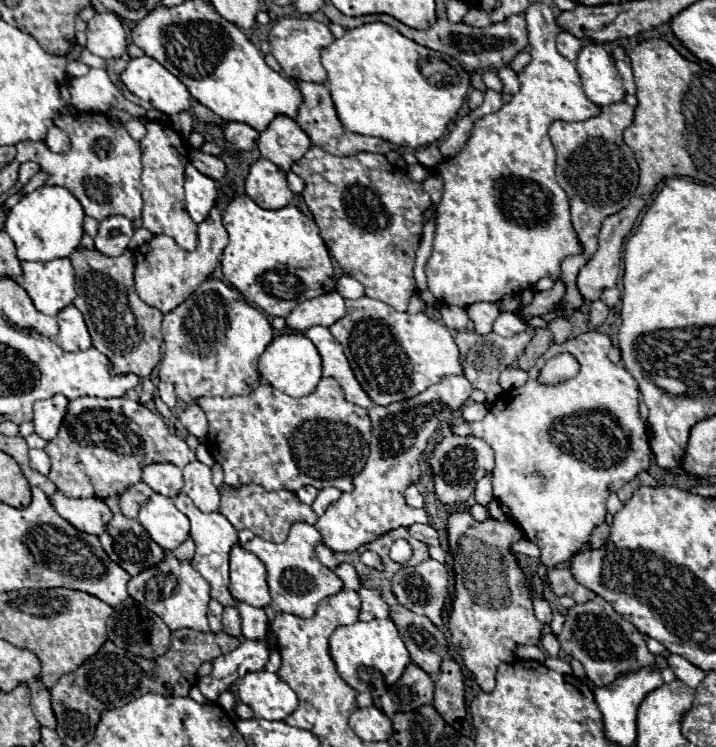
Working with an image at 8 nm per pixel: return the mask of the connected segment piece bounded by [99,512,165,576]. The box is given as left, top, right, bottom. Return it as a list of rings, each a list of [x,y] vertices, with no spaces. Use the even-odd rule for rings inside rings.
[[[121,512],[113,514],[105,532],[99,536],[103,550],[131,576],[139,574],[143,568],[155,566],[163,556],[163,548],[151,540],[147,530]]]

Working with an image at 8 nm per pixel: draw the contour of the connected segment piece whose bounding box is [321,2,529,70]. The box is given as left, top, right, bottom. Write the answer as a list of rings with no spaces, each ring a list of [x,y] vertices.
[[[325,2],[321,12],[333,22],[333,24],[341,24],[343,28],[357,28],[361,24],[369,24],[369,22],[385,22],[389,26],[393,26],[395,30],[399,30],[403,36],[415,40],[417,44],[423,44],[431,50],[437,50],[437,52],[443,52],[443,54],[449,54],[453,56],[455,60],[459,60],[467,70],[497,70],[497,68],[503,68],[507,66],[517,52],[525,50],[529,46],[529,38],[527,38],[527,24],[525,24],[525,18],[523,16],[509,16],[505,18],[503,22],[497,22],[497,24],[491,24],[487,28],[473,28],[473,26],[467,26],[463,22],[459,24],[451,24],[447,18],[437,18],[437,26],[431,26],[427,30],[415,30],[415,28],[409,28],[405,26],[403,22],[399,22],[397,18],[393,16],[387,16],[387,14],[369,14],[369,16],[359,16],[359,18],[349,18],[349,16],[343,16],[331,2]]]

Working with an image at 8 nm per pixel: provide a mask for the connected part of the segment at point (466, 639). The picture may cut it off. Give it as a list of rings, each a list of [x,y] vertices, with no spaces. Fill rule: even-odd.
[[[467,508],[451,512],[447,518],[447,542],[455,572],[455,598],[449,608],[451,644],[459,652],[465,668],[475,676],[483,692],[491,692],[495,688],[497,666],[501,662],[511,662],[513,652],[519,644],[539,644],[543,630],[543,622],[539,622],[533,612],[533,598],[527,588],[527,578],[519,566],[517,556],[511,552],[511,544],[515,544],[517,540],[521,540],[521,534],[515,524],[499,522],[493,518],[477,522]]]

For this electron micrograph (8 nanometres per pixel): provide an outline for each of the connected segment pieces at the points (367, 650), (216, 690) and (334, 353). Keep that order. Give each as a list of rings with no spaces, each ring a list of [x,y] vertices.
[[[391,618],[383,620],[369,620],[369,622],[355,622],[351,626],[339,626],[329,638],[331,658],[337,664],[337,672],[341,678],[355,688],[357,692],[369,692],[373,698],[379,698],[391,688],[411,662],[405,642],[399,636],[397,626]]]
[[[269,630],[259,640],[243,640],[241,646],[229,654],[219,656],[213,662],[213,672],[205,678],[197,680],[201,694],[209,700],[217,700],[221,692],[225,692],[237,678],[247,672],[259,672],[265,668],[271,648],[277,646],[277,636]]]
[[[313,326],[305,332],[305,336],[315,344],[323,358],[323,376],[331,376],[339,382],[339,386],[345,390],[345,398],[361,408],[369,408],[373,402],[369,396],[361,390],[359,382],[355,380],[351,366],[343,354],[343,346],[331,336],[329,328],[325,326]]]

